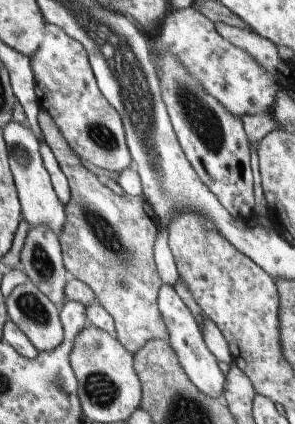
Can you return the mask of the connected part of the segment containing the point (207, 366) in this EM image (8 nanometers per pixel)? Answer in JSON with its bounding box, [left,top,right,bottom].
[156,284,224,398]

